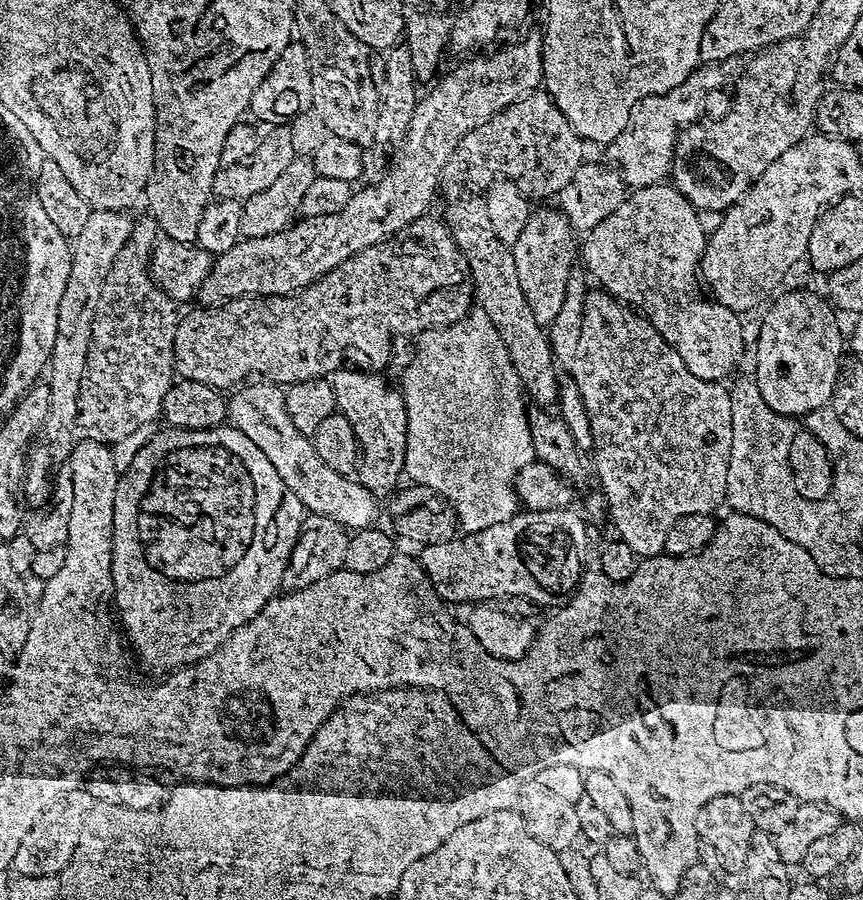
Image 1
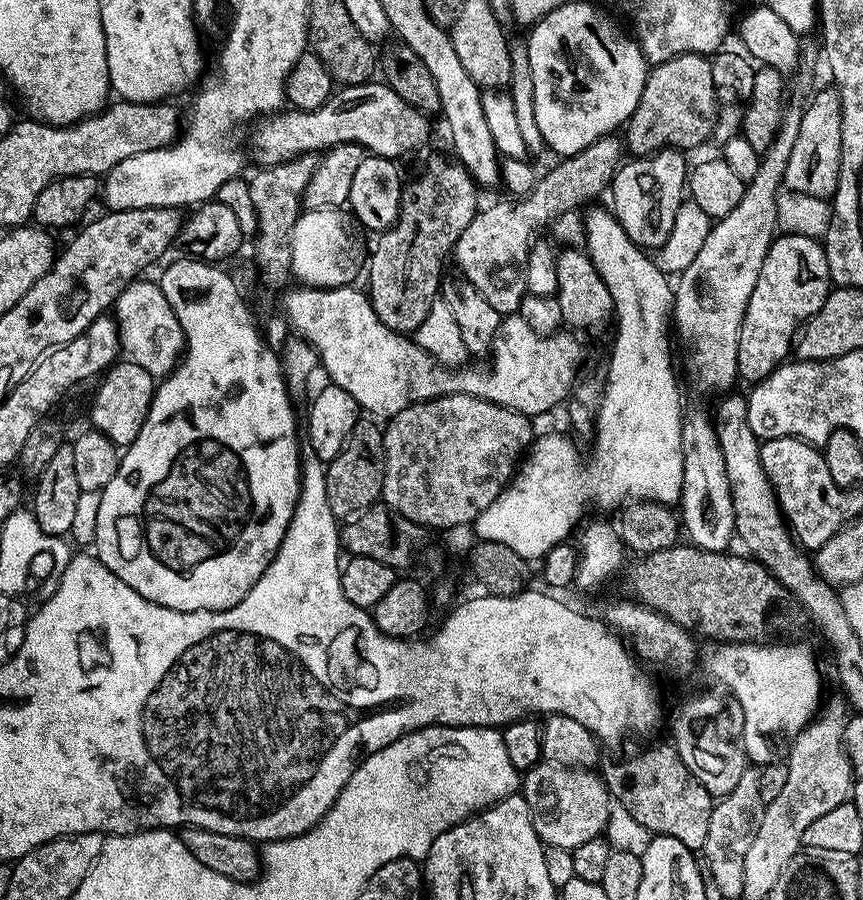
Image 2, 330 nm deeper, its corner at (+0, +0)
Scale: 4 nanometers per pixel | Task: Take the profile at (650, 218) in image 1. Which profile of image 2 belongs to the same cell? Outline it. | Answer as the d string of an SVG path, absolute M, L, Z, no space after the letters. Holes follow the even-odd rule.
M665 148L653 152L650 156L632 158L621 163L613 176L610 185L610 197L612 196L611 211L620 225L626 230L631 240L645 250L661 248L670 238L670 230L674 230L674 218L678 214L682 201L686 196L686 181L689 179L690 164L684 161L685 153L674 148Z

